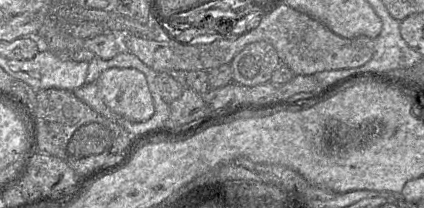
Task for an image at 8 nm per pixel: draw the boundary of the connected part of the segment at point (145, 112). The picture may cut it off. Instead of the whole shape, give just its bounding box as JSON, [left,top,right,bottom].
[96,68,155,122]

